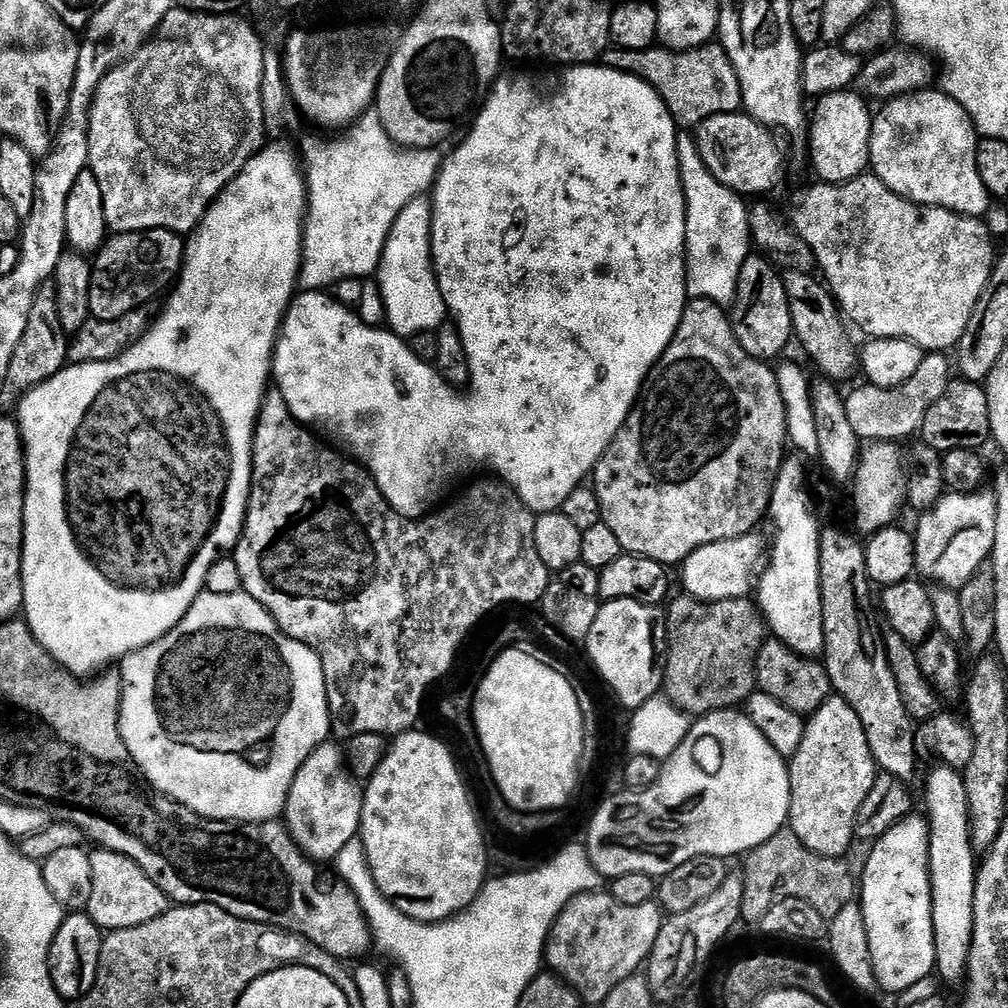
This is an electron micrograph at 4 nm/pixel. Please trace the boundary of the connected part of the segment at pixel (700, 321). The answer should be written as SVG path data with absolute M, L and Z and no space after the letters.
M689 299L684 308L682 322L670 342L670 346L662 354L662 358L648 373L643 388L640 389L640 399L635 408L626 418L620 428L620 433L614 438L606 454L596 464L594 473L594 491L601 506L603 523L614 532L623 551L633 556L645 556L654 562L665 566L683 565L688 556L704 546L714 542L726 542L739 536L746 536L757 531L760 519L769 515L772 506L772 492L780 479L780 473L785 467L784 447L789 447L790 441L787 428L787 406L783 402L779 378L771 363L755 360L738 342L732 329L729 313L712 300Z

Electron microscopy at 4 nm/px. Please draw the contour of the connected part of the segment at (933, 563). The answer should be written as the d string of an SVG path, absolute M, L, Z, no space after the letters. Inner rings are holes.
M942 499L932 511L923 513L919 519L920 525L914 528L916 572L925 581L933 580L930 581L933 585L959 590L989 563L995 548L992 504L984 504L984 500ZM964 512L968 512L968 516L964 516Z

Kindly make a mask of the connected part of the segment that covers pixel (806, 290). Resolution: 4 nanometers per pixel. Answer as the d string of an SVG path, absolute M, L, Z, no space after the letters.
M789 269L783 273L787 296L791 302L793 335L805 352L813 358L823 377L836 384L852 379L859 373L859 351L849 334L843 313L828 286L811 273Z

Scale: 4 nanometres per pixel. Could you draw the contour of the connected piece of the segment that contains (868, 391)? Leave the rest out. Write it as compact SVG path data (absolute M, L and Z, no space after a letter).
M927 353L914 377L902 386L894 388L874 387L862 384L862 387L847 393L844 405L849 415L850 426L856 436L868 442L890 440L902 442L904 438L915 437L925 421L929 408L942 398L952 381L949 357L943 353Z

